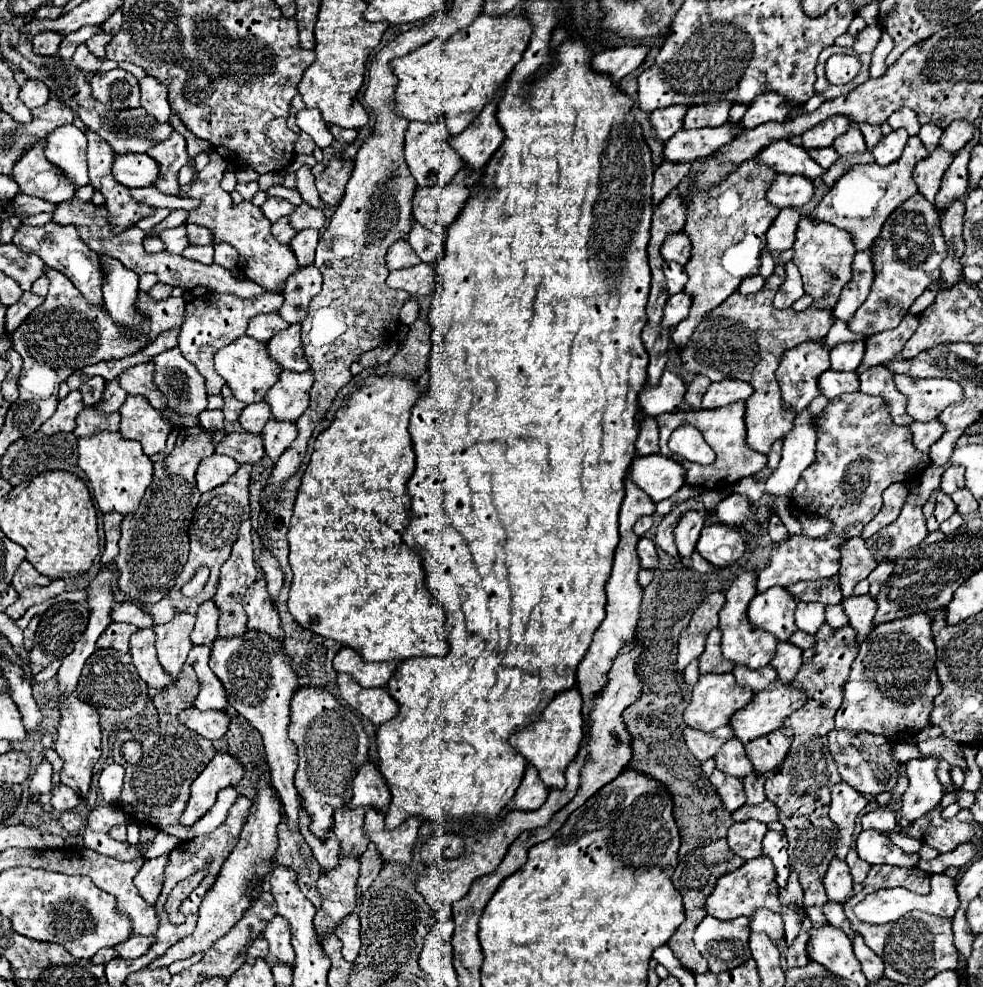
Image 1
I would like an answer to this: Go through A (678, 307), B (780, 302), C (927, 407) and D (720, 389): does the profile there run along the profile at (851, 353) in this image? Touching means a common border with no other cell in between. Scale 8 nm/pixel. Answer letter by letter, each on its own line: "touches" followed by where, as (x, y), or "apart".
A: apart
B: apart
C: apart
D: apart

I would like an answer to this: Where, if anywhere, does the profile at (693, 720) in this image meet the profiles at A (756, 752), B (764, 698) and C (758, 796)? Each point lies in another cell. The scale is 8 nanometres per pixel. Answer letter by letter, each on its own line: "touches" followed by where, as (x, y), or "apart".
A: apart
B: touches (741, 708)
C: apart

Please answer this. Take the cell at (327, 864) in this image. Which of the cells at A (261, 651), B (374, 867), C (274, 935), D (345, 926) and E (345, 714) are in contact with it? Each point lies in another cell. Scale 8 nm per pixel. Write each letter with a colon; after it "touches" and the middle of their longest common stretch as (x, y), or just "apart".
A: touches (297, 817)
B: apart
C: apart
D: apart
E: touches (311, 822)

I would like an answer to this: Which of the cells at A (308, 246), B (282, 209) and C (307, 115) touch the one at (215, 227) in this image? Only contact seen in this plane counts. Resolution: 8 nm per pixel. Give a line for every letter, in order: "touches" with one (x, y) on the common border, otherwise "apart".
A: touches (294, 254)
B: touches (265, 216)
C: apart

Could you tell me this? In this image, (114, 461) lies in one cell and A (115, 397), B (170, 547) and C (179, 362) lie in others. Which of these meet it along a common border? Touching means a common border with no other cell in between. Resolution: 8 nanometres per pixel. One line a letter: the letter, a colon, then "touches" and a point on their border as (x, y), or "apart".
A: apart
B: touches (144, 492)
C: apart

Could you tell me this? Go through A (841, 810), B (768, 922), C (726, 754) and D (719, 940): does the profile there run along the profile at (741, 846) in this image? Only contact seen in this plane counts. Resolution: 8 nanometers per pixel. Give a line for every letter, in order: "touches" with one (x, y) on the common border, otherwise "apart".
A: apart
B: apart
C: apart
D: apart

